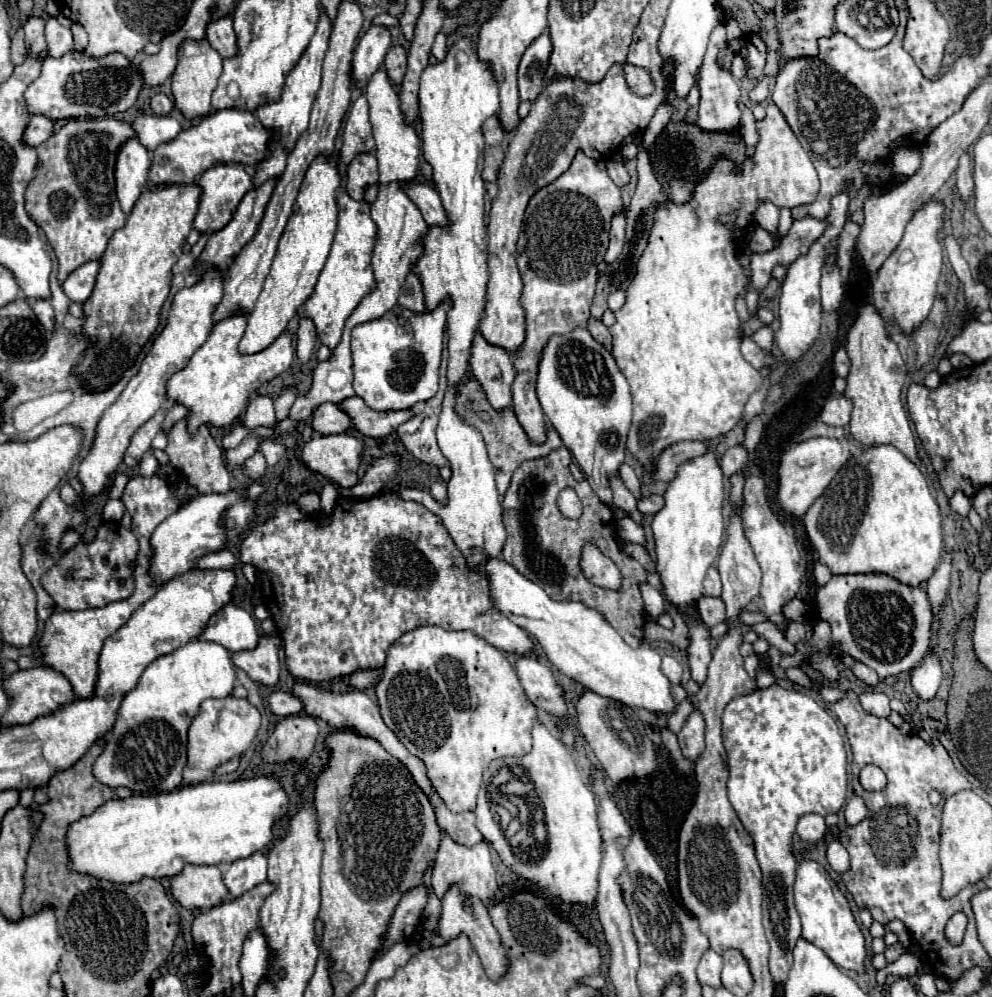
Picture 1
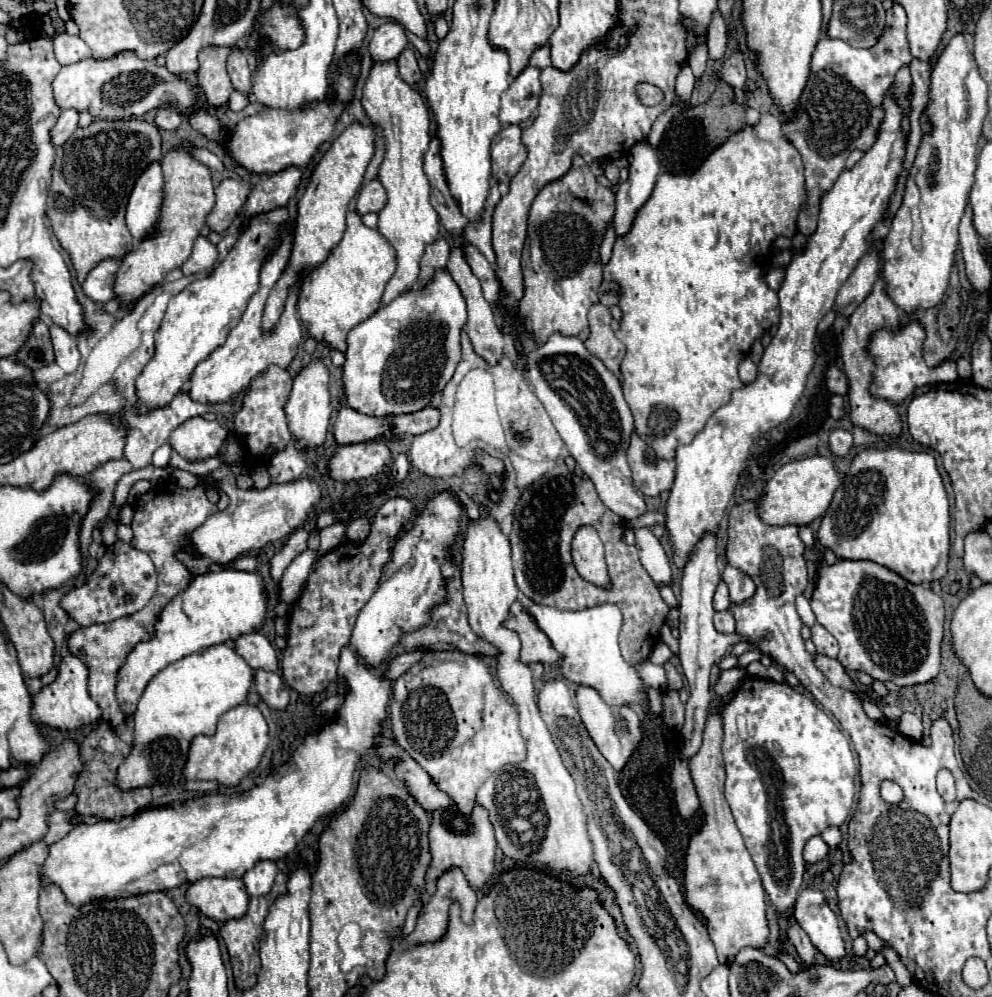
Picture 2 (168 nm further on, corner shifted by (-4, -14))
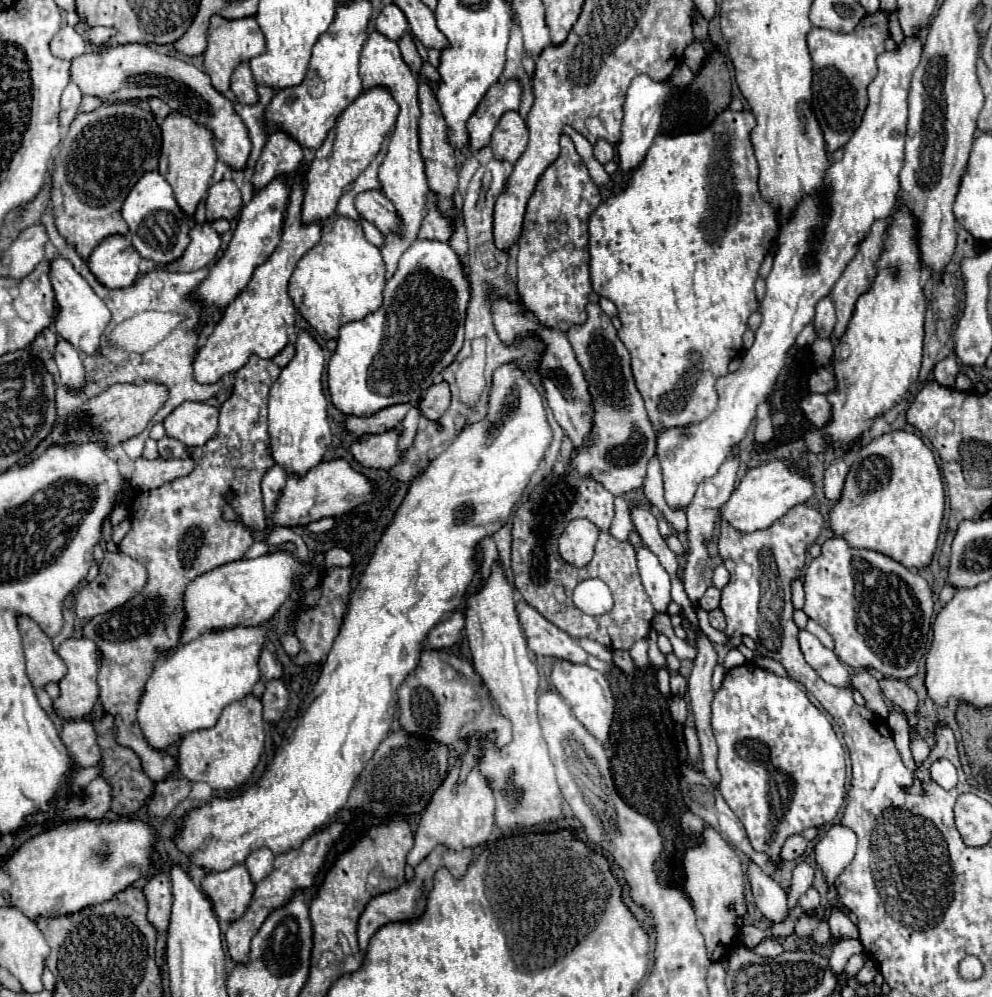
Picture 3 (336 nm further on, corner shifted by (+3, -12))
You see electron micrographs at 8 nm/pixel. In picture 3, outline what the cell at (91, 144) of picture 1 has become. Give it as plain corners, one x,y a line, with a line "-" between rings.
122,101
112,105
102,105
90,113
78,113
72,121
70,129
66,131
58,153
52,161
50,175
52,175
52,205
54,205
54,217
56,227
62,237
66,237
68,243
72,243
80,257
90,257
94,247
110,237
110,235
126,235
128,225
120,215
120,207
130,193
130,189
138,183
142,175
148,171
158,169
158,155
162,147
162,135
160,127
154,119
154,115
146,109
142,109
134,101

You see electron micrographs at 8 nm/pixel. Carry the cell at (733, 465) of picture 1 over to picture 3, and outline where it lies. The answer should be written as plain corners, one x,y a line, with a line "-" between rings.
842,537
824,541
822,553
812,559
804,577
806,603
804,613
822,625
834,639
834,653
840,661
852,669
874,667
884,677
908,679
916,673
920,659
926,653
926,637
932,617
932,591
918,571
912,571
898,561
870,549
854,549

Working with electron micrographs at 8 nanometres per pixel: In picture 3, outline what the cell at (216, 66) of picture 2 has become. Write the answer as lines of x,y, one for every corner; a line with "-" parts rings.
220,15
210,17
208,47
204,51
204,67
212,79
212,85
220,93
226,93
230,89
230,75
236,69
236,65
250,61
252,57
260,55
264,49
266,49
264,33
260,31
254,17
244,17
244,19
224,19

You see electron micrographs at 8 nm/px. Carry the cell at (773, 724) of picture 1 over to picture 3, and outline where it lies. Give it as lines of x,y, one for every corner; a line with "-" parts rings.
740,665
726,673
722,687
712,699
710,725
718,743
718,769
722,781
718,789
724,801
744,823
748,839
756,851
780,859
780,847
786,837
808,827
830,825
844,803
846,763
844,749
828,721
808,699
802,685
790,677
778,677
766,669

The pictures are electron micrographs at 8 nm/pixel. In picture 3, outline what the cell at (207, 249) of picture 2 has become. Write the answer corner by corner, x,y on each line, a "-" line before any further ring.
210,223
194,225
190,231
190,245
186,253
170,263
170,265
154,265
154,261
140,261
140,271
152,271
152,269
172,269
172,271
196,271
206,265
210,265
216,259
216,253
220,249
220,235
210,227

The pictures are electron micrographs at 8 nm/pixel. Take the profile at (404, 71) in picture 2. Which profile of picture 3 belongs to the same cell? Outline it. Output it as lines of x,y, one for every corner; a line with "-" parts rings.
404,33
404,35
398,39
398,45
400,45
402,57
404,57
404,61
410,65
412,73
418,75
418,73
420,73
420,67
422,67
422,57
420,57
418,51
416,51
416,45
414,45
414,41
412,41
412,35
410,35
410,33

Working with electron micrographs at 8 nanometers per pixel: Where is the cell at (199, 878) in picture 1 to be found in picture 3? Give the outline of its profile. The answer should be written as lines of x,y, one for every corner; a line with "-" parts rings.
240,863
226,871
212,871
206,875
202,889
212,899
218,919
232,923
244,915
254,893
254,883
248,869

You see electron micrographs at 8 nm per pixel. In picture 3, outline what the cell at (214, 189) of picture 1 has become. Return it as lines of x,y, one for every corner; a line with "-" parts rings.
222,179
208,189
208,199
206,199
206,217
210,217
208,221
218,221
218,219
230,221
238,215
240,207
242,207
242,197
234,181

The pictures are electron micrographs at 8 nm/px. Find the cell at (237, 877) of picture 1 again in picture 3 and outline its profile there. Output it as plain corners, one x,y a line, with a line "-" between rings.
266,847
256,849
256,851
252,851
252,853
248,855
248,859
246,859
246,869
250,871
250,877
252,877
254,883
262,881
262,879
270,873
272,861
274,861
274,853
272,853
270,849
266,849

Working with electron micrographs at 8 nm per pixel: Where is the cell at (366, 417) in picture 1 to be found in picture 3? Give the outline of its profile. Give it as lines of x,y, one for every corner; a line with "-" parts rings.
442,381
442,383
432,385
432,387
426,391
426,395
424,395
422,401
420,401
420,409
422,409
422,413
424,413
428,419
434,419
434,421
436,421
436,419
440,419
442,413
448,409
450,399
452,399
450,387
448,387
446,381

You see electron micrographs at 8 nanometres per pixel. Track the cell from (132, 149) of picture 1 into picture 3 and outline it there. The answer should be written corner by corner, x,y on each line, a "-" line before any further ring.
150,171
146,173
128,193
124,205
122,205
122,217
130,227
130,241
140,251
144,259
156,261
156,263
172,263
182,257
190,243
190,229
194,225
194,219
186,215
172,193
170,183
158,173

